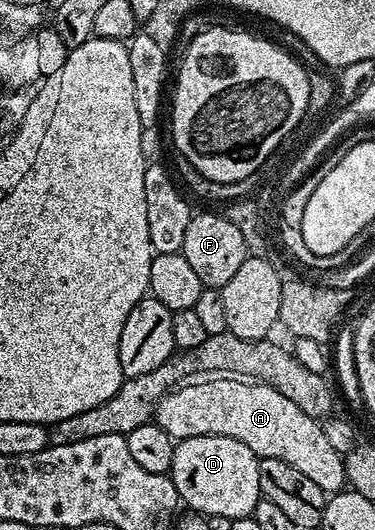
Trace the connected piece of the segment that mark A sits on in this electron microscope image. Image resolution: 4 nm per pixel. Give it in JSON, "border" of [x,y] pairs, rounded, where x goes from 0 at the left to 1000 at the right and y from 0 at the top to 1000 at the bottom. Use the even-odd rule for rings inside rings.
{"border":[[[565,708],[552,715],[523,715],[509,723],[483,725],[416,762],[411,800],[432,806],[432,813],[443,813],[464,828],[493,825],[635,828],[635,836],[656,836],[656,843],[667,843],[667,851],[677,851],[691,864],[728,862],[752,866],[752,874],[773,874],[773,881],[805,889],[805,896],[819,896],[832,909],[848,911],[848,919],[859,919],[859,926],[877,934],[909,928],[923,915],[917,862],[880,836],[880,828],[869,828],[861,800],[845,789],[816,783],[816,775],[805,775],[795,760],[763,753],[752,738],[680,715],[643,715],[629,708]]]}

